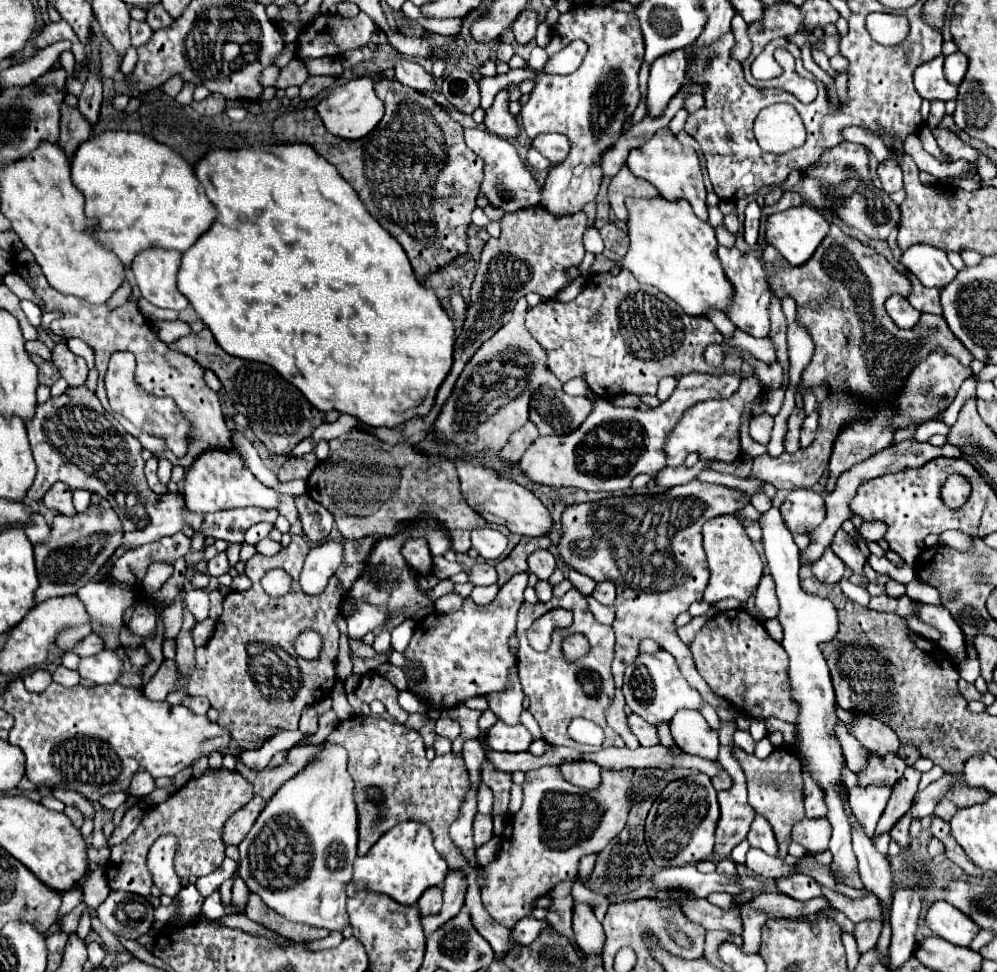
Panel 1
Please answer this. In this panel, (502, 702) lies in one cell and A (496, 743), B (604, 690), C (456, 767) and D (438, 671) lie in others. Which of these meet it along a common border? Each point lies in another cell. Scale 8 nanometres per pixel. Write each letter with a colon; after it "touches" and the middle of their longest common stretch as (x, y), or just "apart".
A: touches (507, 724)
B: touches (520, 682)
C: apart
D: touches (507, 683)

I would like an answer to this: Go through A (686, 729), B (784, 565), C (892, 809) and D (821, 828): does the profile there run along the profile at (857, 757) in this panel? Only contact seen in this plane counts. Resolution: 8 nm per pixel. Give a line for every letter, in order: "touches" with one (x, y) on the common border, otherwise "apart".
A: apart
B: touches (838, 742)
C: apart
D: apart

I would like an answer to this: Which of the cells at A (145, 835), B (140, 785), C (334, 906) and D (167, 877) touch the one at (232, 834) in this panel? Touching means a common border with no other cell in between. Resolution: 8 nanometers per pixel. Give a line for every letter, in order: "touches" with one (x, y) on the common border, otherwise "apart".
A: touches (230, 818)
B: apart
C: touches (253, 823)
D: apart

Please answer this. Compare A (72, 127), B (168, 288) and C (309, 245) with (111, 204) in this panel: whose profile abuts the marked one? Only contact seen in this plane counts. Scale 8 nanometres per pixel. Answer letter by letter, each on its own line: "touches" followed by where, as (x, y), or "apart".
A: touches (78, 146)
B: touches (153, 249)
C: touches (211, 204)

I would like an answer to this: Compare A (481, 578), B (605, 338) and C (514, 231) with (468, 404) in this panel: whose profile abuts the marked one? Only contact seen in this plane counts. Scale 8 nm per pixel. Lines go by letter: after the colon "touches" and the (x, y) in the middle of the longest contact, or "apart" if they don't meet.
A: apart
B: touches (543, 348)
C: touches (470, 358)

